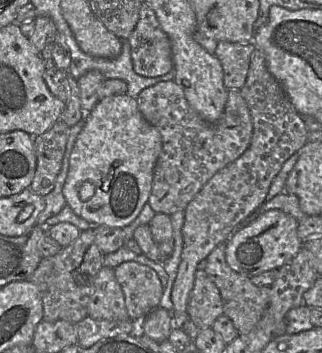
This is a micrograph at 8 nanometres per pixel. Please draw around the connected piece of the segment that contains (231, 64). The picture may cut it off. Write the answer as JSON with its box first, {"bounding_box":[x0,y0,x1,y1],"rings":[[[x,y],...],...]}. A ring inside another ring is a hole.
{"bounding_box":[215,41,256,90],"rings":[[[219,41],[215,56],[223,69],[223,81],[228,90],[240,90],[246,82],[250,60],[256,50],[253,42]]]}

